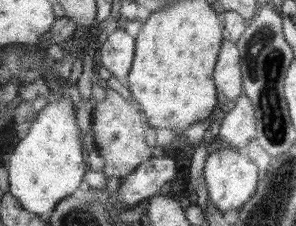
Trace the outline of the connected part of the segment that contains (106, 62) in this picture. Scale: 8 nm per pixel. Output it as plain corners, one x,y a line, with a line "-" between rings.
111,27
106,42
99,46
100,61
116,78
126,79
135,52
135,38
126,30

